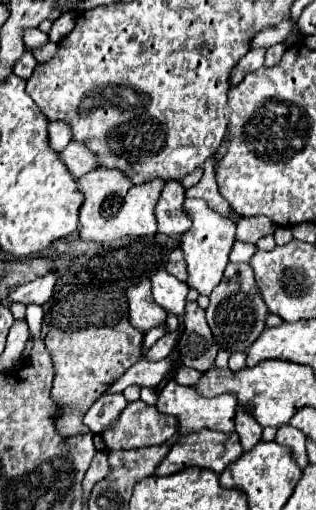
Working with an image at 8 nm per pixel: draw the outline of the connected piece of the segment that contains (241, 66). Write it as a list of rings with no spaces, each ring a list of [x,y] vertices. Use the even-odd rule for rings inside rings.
[[[252,48],[234,68],[232,76],[230,76],[230,84],[238,84],[238,80],[242,80],[242,76],[246,76],[248,72],[258,70],[260,66],[264,66],[264,56],[266,56],[266,48]]]

